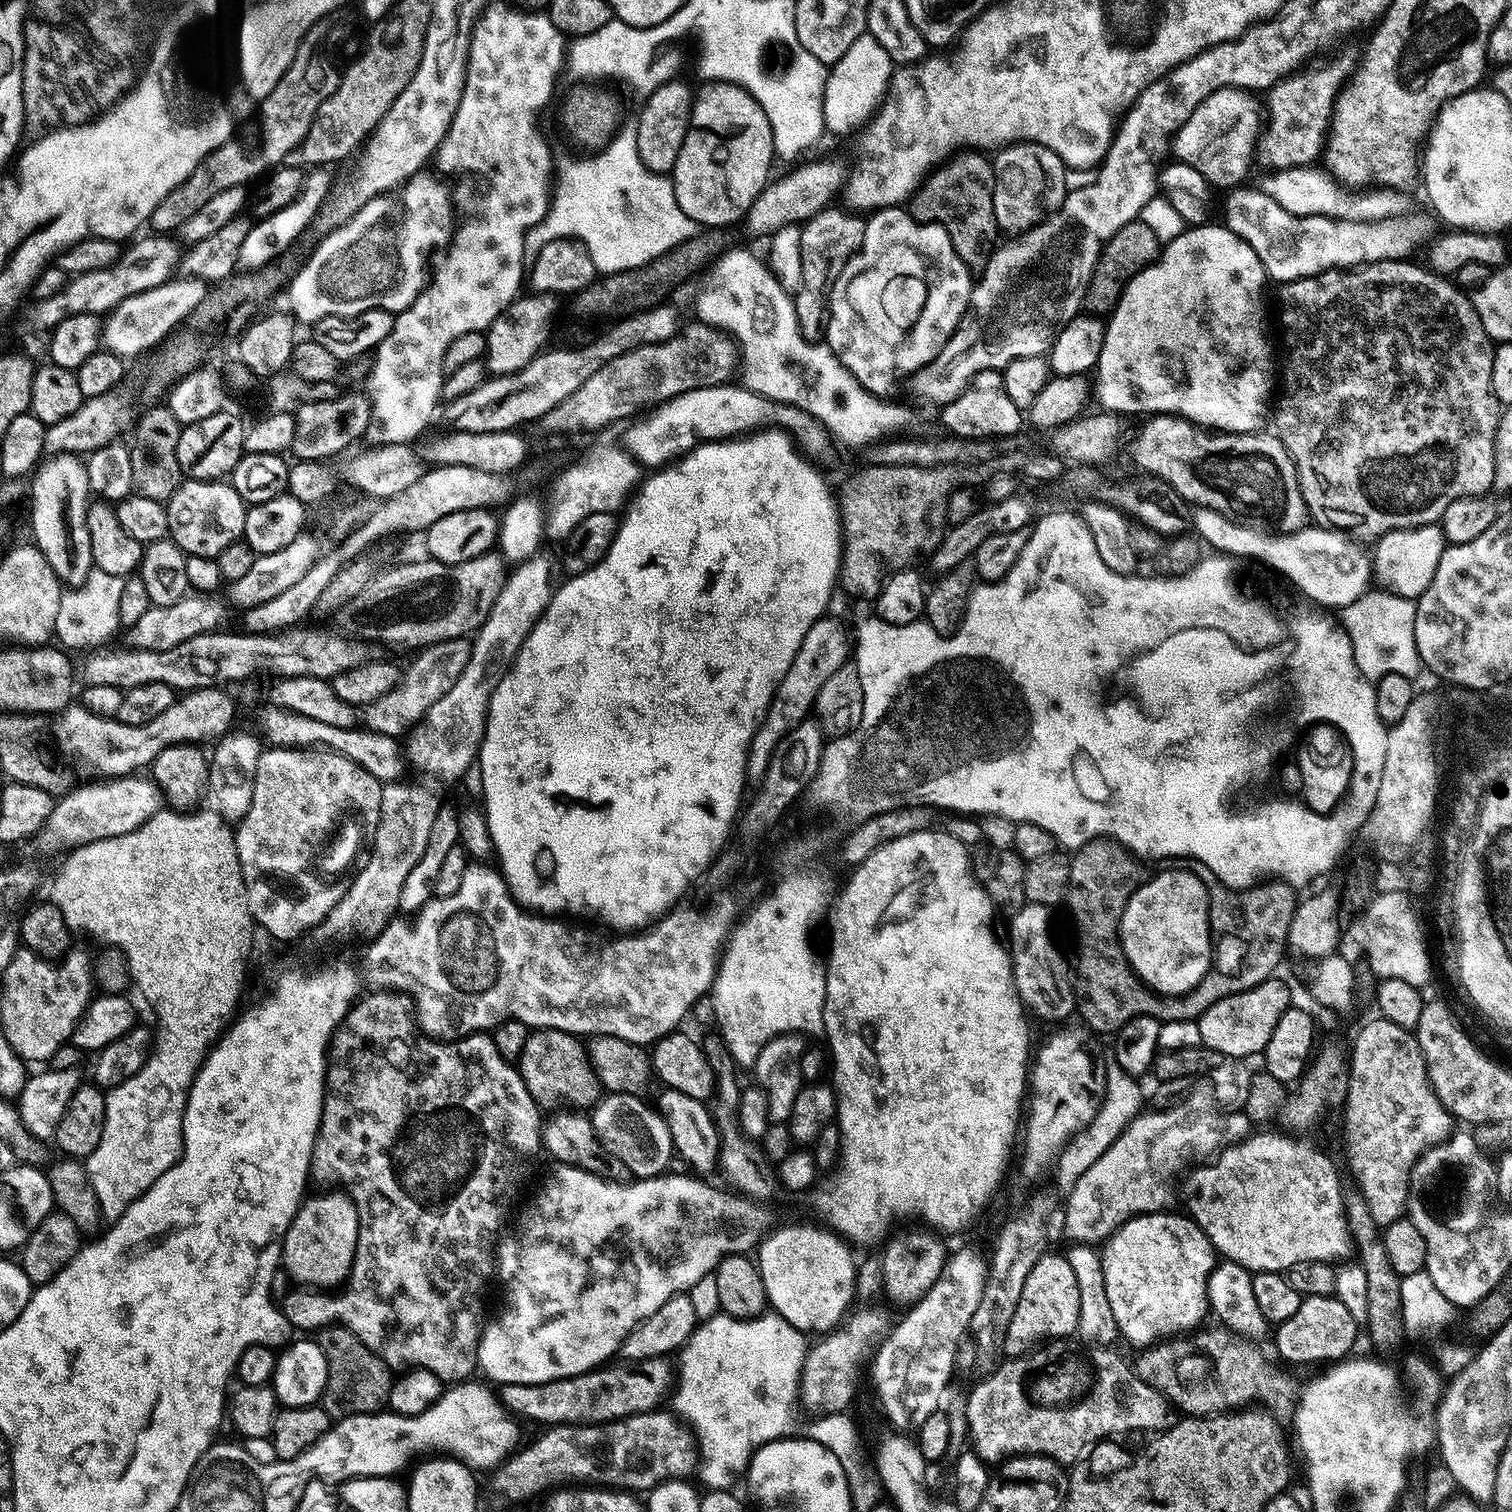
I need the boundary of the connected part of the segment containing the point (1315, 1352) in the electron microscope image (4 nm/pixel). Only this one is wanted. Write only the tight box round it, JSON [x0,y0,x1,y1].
[1275,1295,1358,1365]

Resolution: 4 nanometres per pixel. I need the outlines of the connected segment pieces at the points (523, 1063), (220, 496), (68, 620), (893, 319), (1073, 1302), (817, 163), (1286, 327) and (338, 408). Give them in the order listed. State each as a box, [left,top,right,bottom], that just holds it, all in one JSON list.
[[518,1028,602,1110],[166,479,248,559],[53,568,125,651],[826,206,974,394],[1002,1251,1078,1358],[746,160,850,237],[1270,258,1502,538],[290,390,372,462]]

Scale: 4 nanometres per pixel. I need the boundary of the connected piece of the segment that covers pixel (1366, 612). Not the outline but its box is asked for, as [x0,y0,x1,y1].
[1338,590,1422,682]

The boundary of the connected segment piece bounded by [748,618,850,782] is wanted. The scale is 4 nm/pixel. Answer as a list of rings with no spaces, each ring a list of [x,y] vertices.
[[[825,618],[814,622],[810,630],[806,630],[806,638],[802,638],[802,646],[798,646],[798,654],[794,654],[794,662],[790,662],[790,670],[786,670],[786,678],[776,691],[776,697],[768,708],[768,716],[756,729],[754,738],[750,742],[748,751],[748,780],[760,782],[764,779],[767,768],[770,766],[772,755],[776,747],[792,730],[804,720],[809,719],[810,713],[816,707],[818,690],[822,690],[834,670],[838,666],[849,663],[850,636],[844,633],[844,628],[836,620]]]

